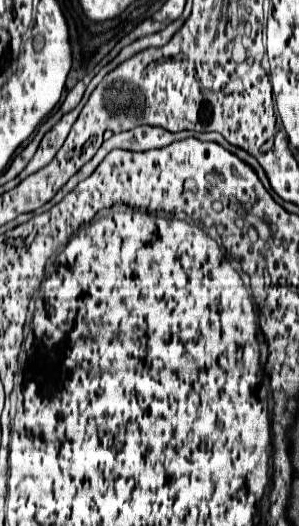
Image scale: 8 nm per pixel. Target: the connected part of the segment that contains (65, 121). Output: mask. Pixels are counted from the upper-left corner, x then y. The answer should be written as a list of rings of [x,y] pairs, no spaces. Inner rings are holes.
[[[77,107],[75,111],[63,115],[63,119],[43,137],[43,141],[41,141],[41,145],[39,145],[39,149],[37,149],[37,153],[35,153],[35,157],[33,157],[31,163],[27,165],[27,169],[33,169],[33,161],[51,159],[51,153],[55,153],[55,149],[59,149],[59,145],[63,145],[65,137],[69,135],[69,129],[71,129],[71,125],[75,123],[77,113],[79,113],[79,107]]]

